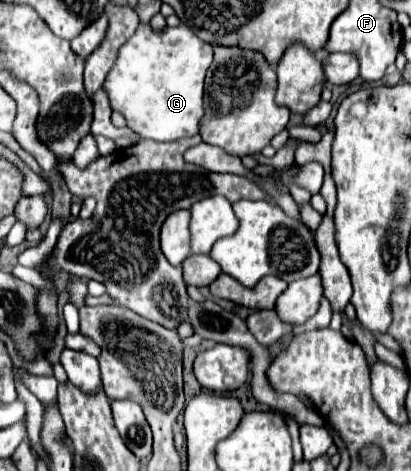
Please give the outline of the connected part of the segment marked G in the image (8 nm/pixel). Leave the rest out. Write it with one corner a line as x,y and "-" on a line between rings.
142,25
118,51
116,65
108,73
104,87
112,109
126,117
134,133
152,141
178,141
182,137
194,137
200,131
200,119
204,115
204,75
210,63
212,45
204,43
190,27
166,27
164,33
154,33
150,25

